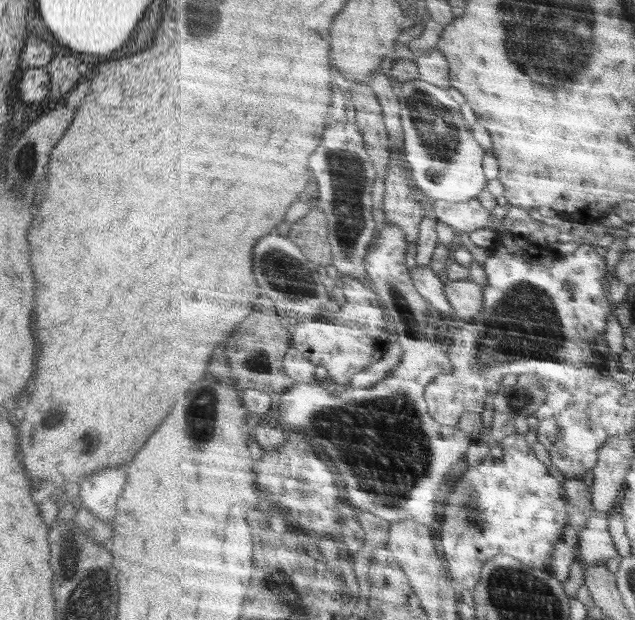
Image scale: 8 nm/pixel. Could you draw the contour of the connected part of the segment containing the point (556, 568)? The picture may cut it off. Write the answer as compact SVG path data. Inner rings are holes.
M569 524L565 528L562 540L556 546L549 569L558 580L566 581L570 578L570 568L574 561L578 560L577 546L579 546L578 532L572 524Z

